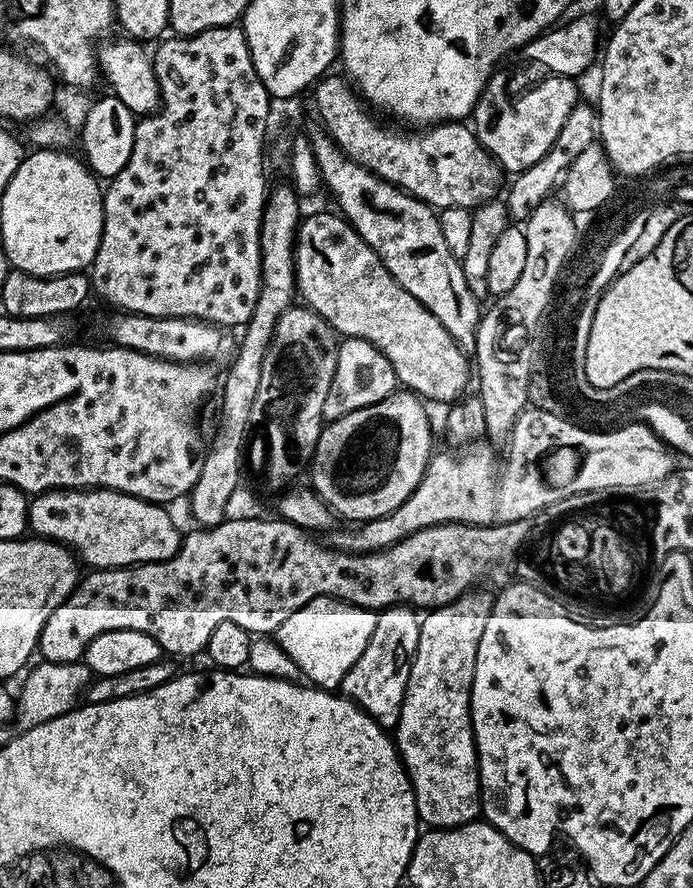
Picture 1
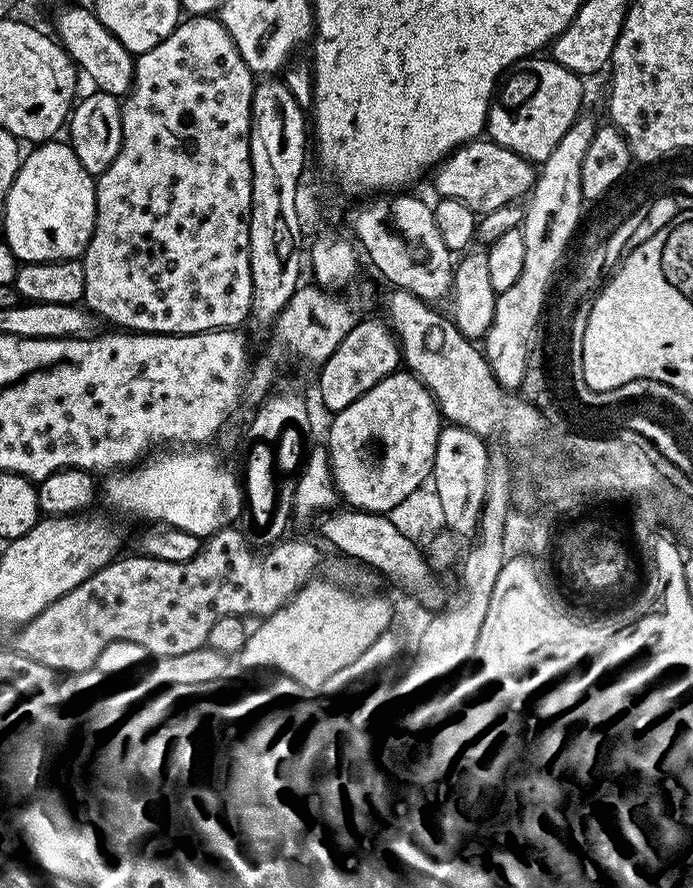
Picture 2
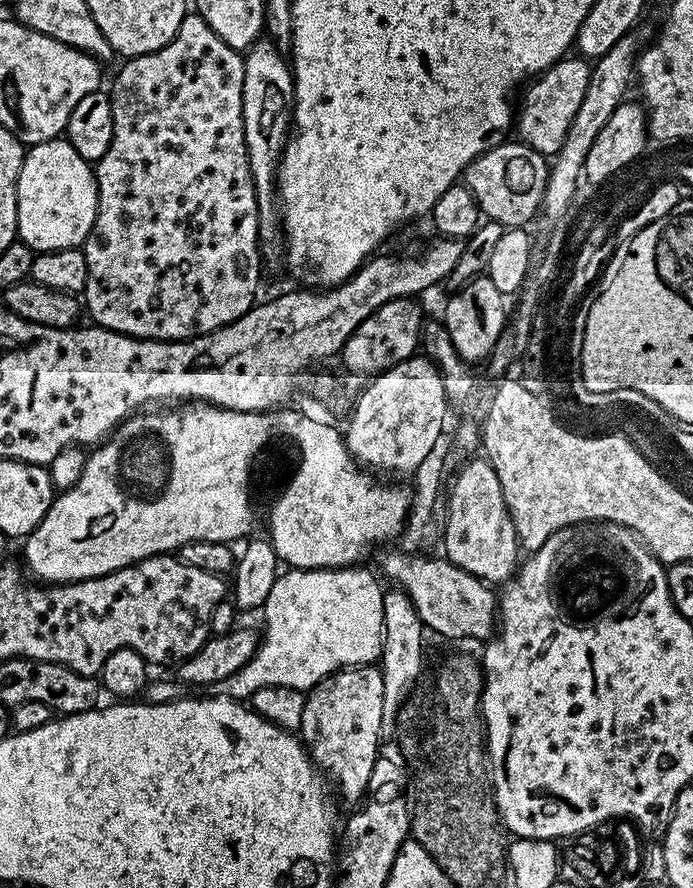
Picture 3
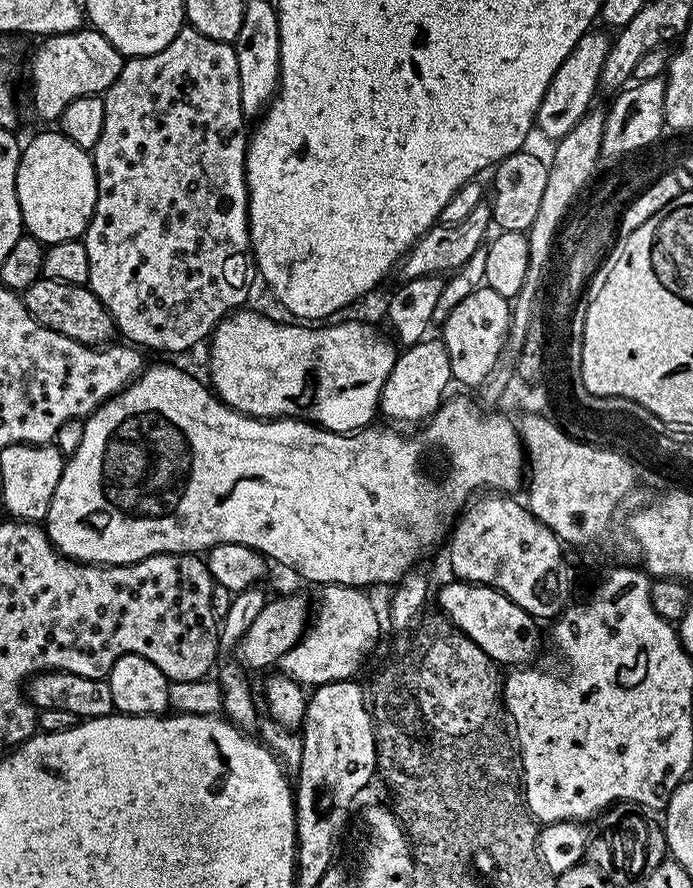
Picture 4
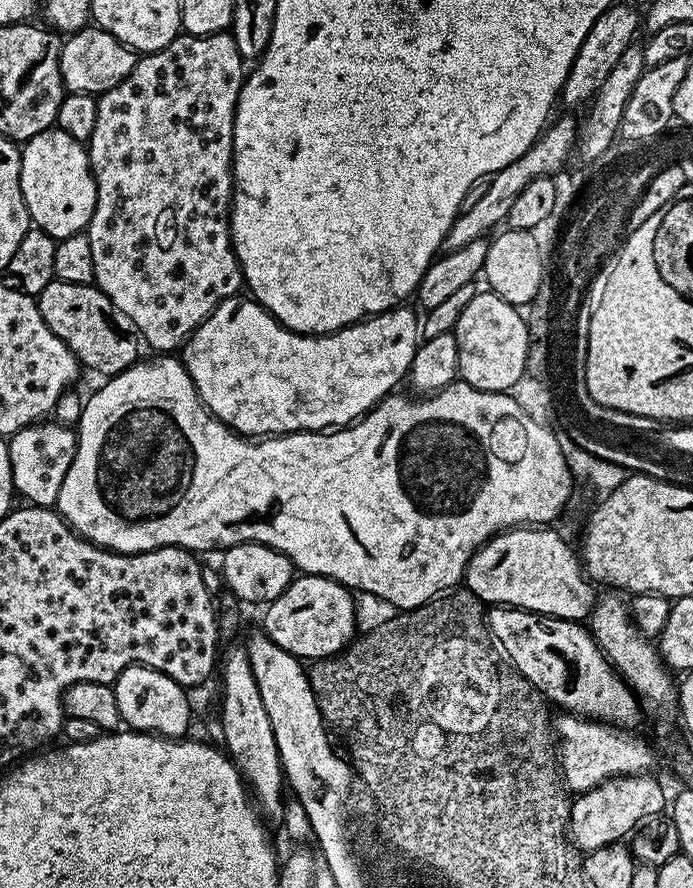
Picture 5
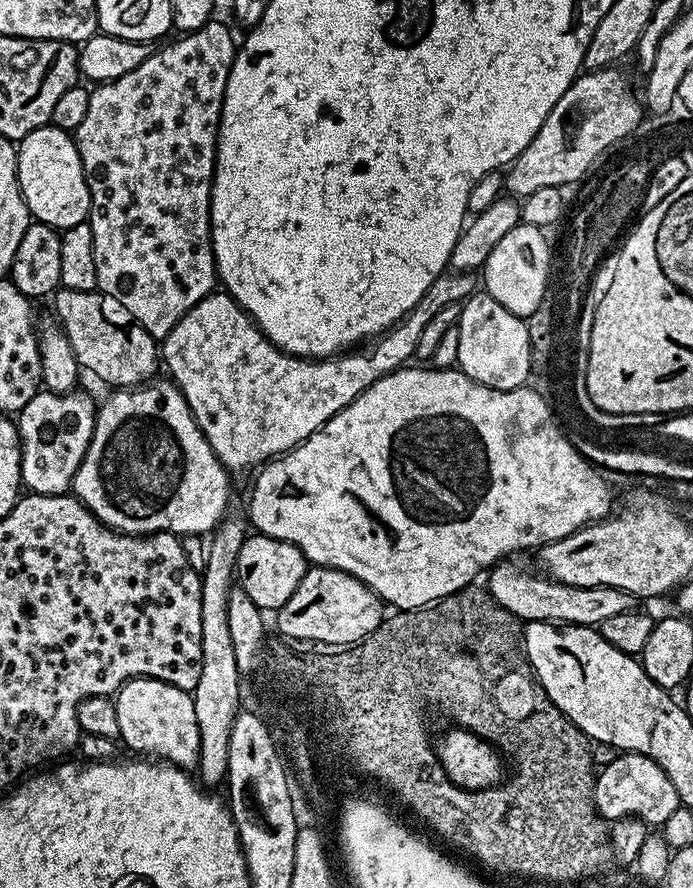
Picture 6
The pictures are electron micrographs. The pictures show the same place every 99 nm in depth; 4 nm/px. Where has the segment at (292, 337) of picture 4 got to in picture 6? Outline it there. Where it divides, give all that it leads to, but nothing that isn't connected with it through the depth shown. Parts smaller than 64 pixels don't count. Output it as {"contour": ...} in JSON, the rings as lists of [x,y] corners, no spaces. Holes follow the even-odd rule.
{"contour":[[[444,271],[432,283],[430,290],[426,290],[418,306],[409,310],[396,323],[396,327],[388,329],[368,346],[373,348],[349,350],[335,358],[322,360],[291,356],[274,346],[264,337],[252,317],[240,309],[234,297],[223,290],[213,290],[209,296],[202,298],[202,302],[198,302],[198,306],[190,309],[162,341],[162,364],[166,372],[168,368],[167,375],[172,383],[186,398],[192,417],[221,464],[232,474],[244,472],[247,468],[256,470],[310,438],[310,434],[334,418],[334,414],[348,408],[350,402],[354,402],[354,398],[358,398],[358,394],[362,394],[371,384],[378,382],[378,378],[405,367],[415,357],[418,338],[422,329],[433,320],[434,314],[451,304],[460,304],[477,291],[478,280],[474,277],[471,271]]]}

